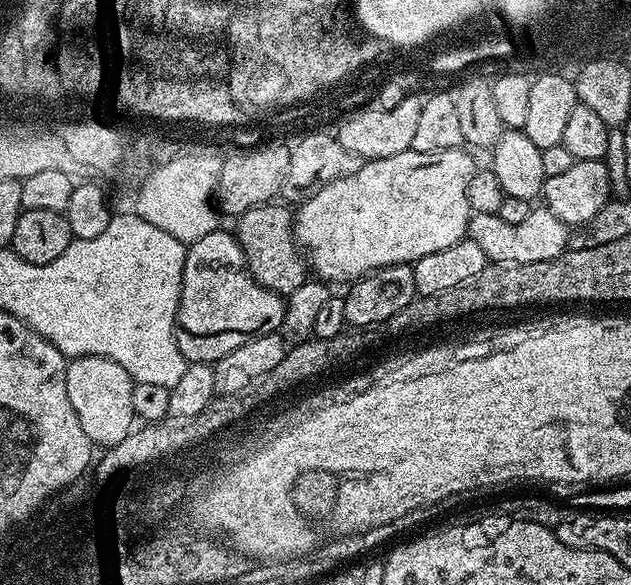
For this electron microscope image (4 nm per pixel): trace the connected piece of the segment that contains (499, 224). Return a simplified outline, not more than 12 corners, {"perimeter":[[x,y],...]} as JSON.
{"perimeter":[[547,207],[523,223],[473,213],[468,237],[489,262],[538,263],[569,248]]}

